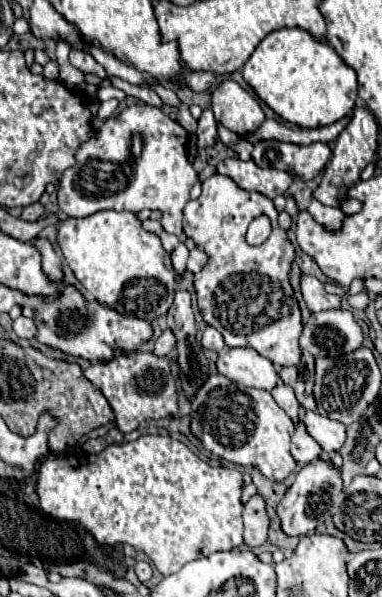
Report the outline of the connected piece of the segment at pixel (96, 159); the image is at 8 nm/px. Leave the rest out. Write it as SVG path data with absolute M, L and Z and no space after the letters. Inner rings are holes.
M143 102L127 106L121 114L105 120L103 126L99 130L95 130L93 136L79 146L79 150L75 154L75 164L71 168L67 168L59 180L59 192L57 192L59 208L71 218L85 218L85 216L91 216L101 210L129 210L133 214L141 212L143 208L161 210L163 228L167 232L179 236L183 232L181 230L183 206L189 200L189 190L197 182L197 172L187 158L187 140L189 140L189 132L177 120L171 120L163 110L147 106ZM133 134L143 136L143 152L137 158L133 158L133 154L131 154L131 136Z

